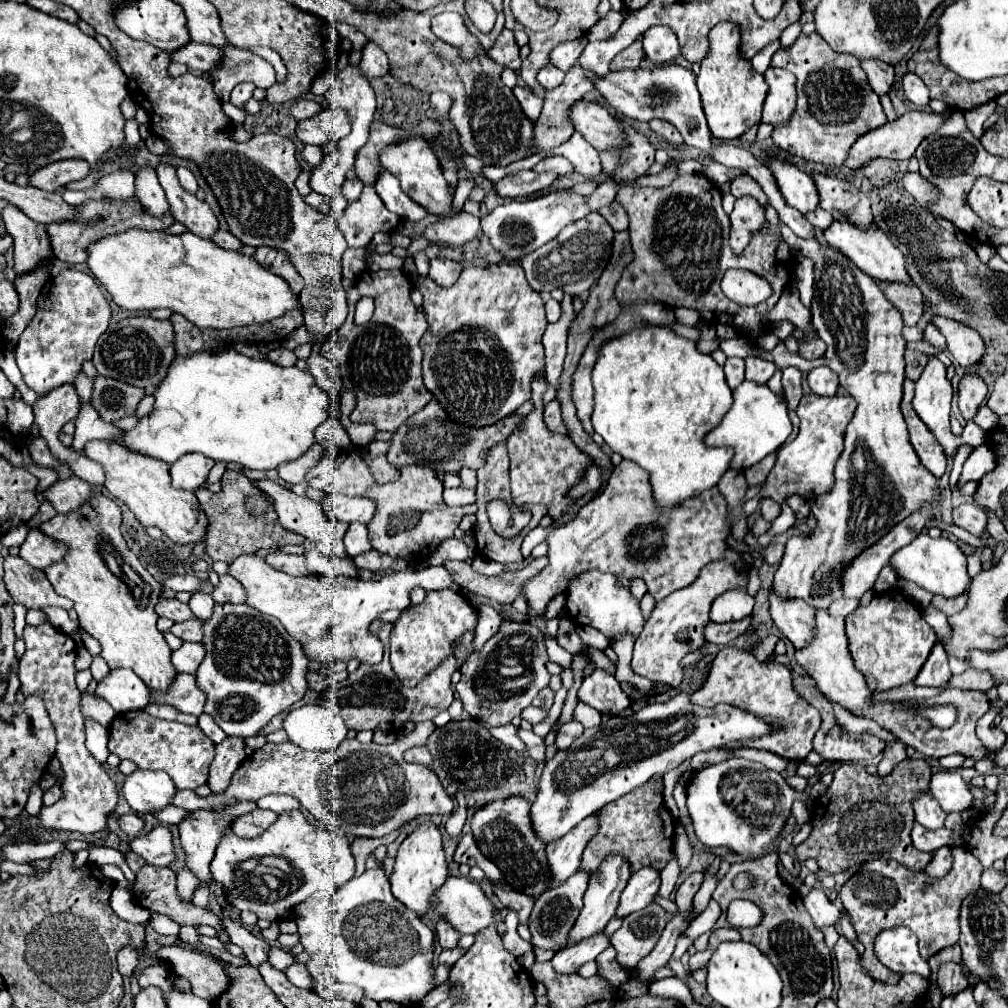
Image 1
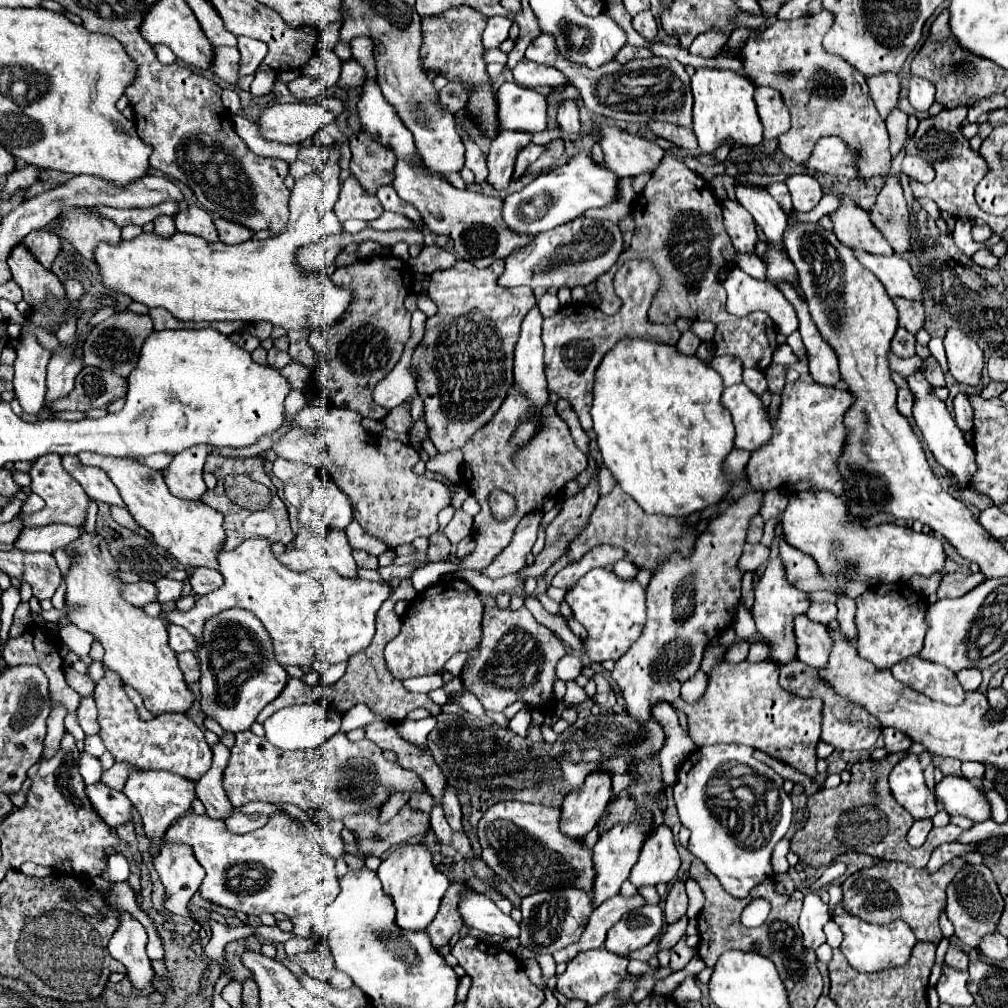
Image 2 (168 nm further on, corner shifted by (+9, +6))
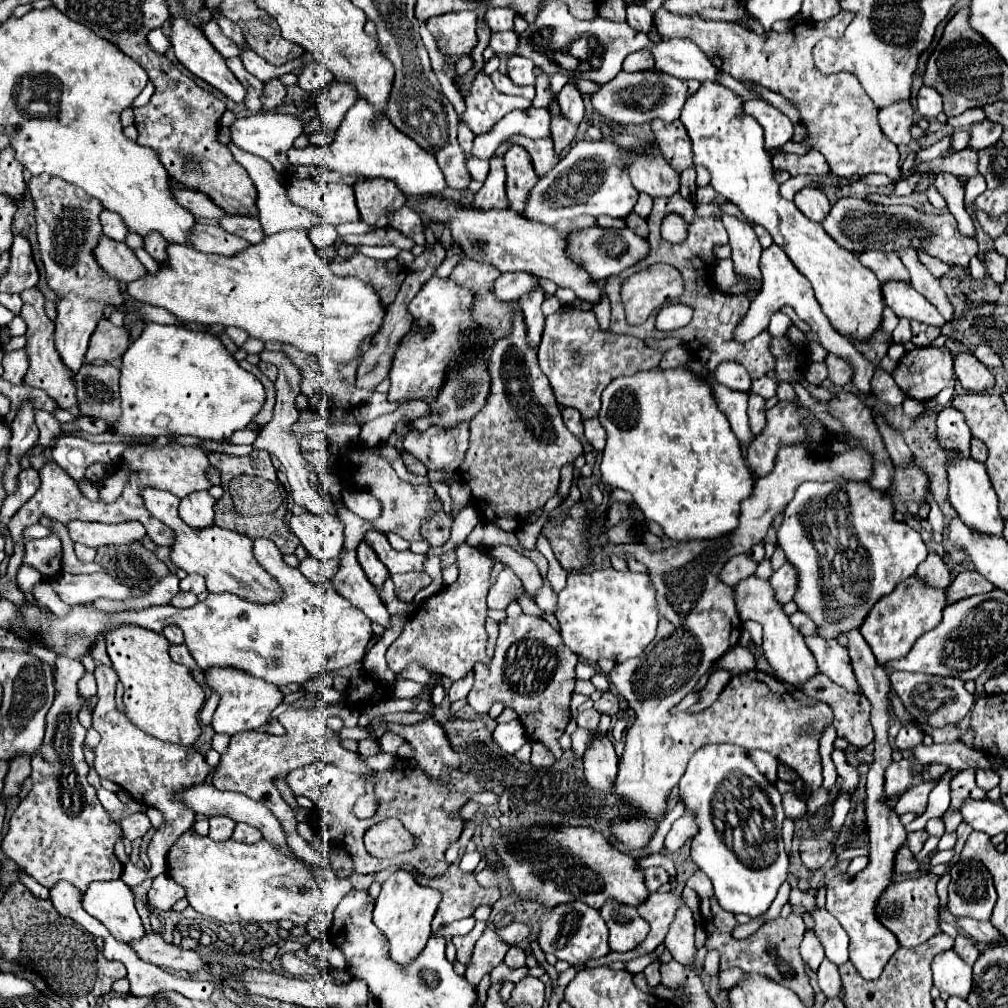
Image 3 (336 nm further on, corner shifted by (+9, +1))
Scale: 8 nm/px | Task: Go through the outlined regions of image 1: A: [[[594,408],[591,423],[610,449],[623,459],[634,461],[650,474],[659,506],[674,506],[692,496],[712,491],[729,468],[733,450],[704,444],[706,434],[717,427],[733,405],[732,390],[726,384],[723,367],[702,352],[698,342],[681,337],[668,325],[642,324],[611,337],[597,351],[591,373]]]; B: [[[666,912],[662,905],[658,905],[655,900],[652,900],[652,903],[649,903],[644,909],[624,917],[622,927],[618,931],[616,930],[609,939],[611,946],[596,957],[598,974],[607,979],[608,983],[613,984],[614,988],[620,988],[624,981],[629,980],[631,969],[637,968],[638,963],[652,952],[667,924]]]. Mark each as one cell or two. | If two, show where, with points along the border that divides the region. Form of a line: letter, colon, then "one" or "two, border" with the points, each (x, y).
A: one
B: two, border (611, 946), (615, 951), (615, 960), (629, 971)

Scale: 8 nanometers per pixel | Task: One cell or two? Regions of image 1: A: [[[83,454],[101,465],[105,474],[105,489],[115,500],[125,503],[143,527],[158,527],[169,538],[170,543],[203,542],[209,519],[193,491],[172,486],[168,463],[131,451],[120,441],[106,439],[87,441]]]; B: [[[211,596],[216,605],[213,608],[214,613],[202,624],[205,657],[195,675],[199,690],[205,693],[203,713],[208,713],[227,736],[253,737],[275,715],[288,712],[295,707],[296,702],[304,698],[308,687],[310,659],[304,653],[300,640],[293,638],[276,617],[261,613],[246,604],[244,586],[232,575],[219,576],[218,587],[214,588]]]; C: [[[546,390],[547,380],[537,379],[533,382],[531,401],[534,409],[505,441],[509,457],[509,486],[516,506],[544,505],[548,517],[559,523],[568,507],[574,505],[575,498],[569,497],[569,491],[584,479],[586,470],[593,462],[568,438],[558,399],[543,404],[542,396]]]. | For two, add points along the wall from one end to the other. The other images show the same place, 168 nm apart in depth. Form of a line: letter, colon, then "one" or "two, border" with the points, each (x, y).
A: one
B: two, border (216, 603), (232, 602), (245, 604)
C: two, border (545, 405), (542, 412), (545, 426), (552, 432), (566, 434)

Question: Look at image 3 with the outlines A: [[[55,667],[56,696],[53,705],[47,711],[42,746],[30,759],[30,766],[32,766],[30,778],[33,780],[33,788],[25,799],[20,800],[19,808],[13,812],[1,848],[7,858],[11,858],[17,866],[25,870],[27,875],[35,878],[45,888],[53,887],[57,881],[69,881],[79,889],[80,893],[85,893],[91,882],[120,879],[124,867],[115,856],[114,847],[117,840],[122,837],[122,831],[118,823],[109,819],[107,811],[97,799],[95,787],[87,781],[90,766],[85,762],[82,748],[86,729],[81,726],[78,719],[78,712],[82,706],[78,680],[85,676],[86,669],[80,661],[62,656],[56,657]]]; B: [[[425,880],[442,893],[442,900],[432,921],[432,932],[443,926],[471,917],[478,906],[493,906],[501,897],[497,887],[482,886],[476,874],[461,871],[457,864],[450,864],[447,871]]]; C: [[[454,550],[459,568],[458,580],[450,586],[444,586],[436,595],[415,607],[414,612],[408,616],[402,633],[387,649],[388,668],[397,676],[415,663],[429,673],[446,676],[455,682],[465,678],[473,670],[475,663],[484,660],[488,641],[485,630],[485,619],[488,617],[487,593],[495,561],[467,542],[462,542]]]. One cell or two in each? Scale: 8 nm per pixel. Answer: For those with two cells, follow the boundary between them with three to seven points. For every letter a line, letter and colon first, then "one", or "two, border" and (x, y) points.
A: one
B: one
C: one

